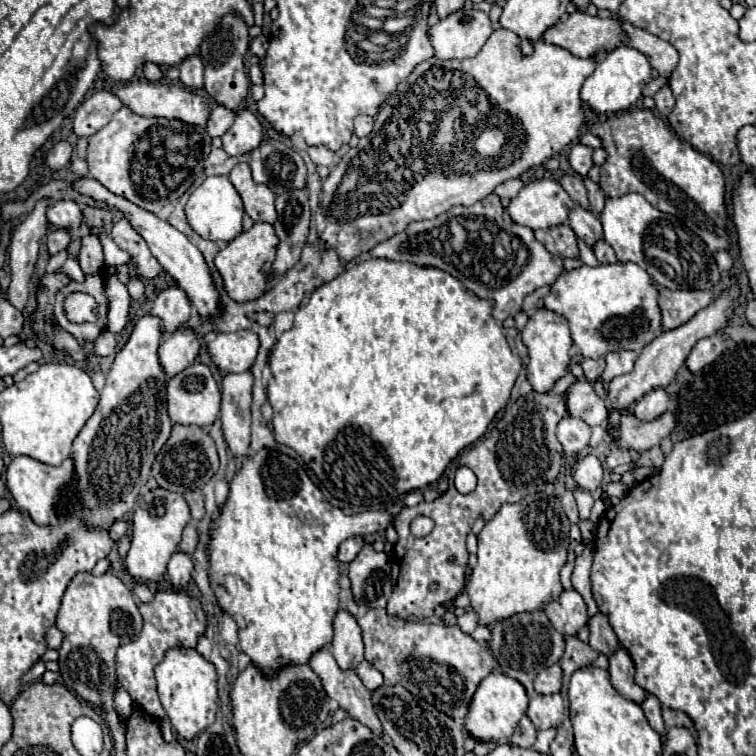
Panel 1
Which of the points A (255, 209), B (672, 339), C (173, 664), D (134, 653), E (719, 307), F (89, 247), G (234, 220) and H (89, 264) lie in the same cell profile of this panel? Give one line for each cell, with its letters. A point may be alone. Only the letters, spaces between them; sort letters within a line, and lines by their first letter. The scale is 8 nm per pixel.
A
B E
C
D
F H
G

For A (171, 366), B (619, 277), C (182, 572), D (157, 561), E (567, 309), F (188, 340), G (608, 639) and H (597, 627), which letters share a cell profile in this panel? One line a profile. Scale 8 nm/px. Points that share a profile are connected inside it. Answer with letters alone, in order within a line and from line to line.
A F
B E
C
D
G H

